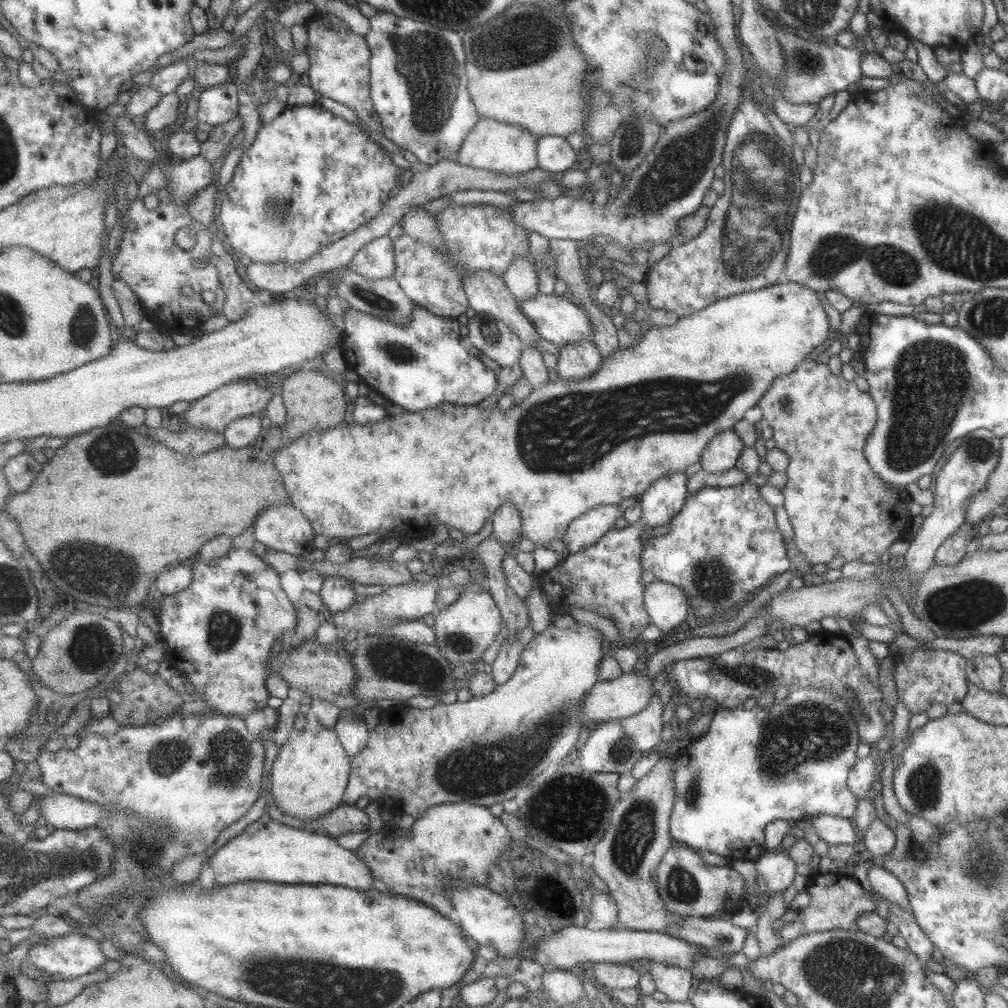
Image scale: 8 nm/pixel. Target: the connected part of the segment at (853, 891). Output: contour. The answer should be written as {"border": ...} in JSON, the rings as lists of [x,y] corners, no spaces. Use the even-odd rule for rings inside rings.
{"border":[[[834,870],[828,873],[817,872],[810,876],[805,885],[805,892],[810,896],[810,903],[802,910],[798,910],[794,921],[783,924],[780,930],[781,941],[789,943],[796,937],[813,932],[826,932],[831,930],[848,930],[855,925],[855,920],[863,912],[873,912],[875,901],[869,897],[857,879],[845,874],[837,874]]]}

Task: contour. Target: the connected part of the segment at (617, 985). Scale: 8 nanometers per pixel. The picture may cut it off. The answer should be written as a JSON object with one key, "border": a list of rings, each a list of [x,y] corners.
{"border":[[[593,962],[593,981],[609,992],[615,989],[636,988],[642,971],[628,963]]]}

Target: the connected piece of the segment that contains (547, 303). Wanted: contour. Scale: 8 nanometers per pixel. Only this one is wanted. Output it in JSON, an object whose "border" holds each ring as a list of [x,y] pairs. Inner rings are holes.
{"border":[[[539,292],[536,298],[519,302],[539,335],[559,348],[580,343],[592,335],[588,314],[569,300]]]}

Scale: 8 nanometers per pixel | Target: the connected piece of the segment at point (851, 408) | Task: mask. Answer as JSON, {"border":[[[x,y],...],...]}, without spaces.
{"border":[[[807,354],[807,356],[793,368],[793,372],[783,374],[783,376],[777,376],[777,378],[769,384],[769,388],[765,390],[765,394],[757,400],[756,404],[761,410],[762,424],[772,428],[772,439],[775,441],[775,447],[785,452],[785,455],[789,457],[789,462],[784,470],[785,476],[787,476],[787,482],[785,482],[785,486],[781,488],[781,493],[783,493],[782,507],[786,510],[790,526],[792,527],[792,540],[797,550],[805,557],[805,560],[810,562],[810,564],[826,564],[830,560],[833,560],[833,558],[841,556],[845,562],[861,559],[861,562],[864,563],[887,563],[887,560],[891,558],[889,546],[891,546],[893,542],[904,538],[904,535],[909,530],[909,521],[914,521],[915,518],[904,510],[904,504],[909,499],[903,491],[903,488],[893,486],[893,484],[885,484],[883,480],[877,478],[864,457],[865,438],[867,438],[869,432],[873,430],[873,426],[875,426],[875,422],[877,422],[875,403],[873,402],[873,398],[869,396],[869,392],[859,391],[853,381],[847,382],[847,380],[842,377],[835,376],[831,373],[827,364],[819,360],[815,361],[811,358],[810,354]]]}

